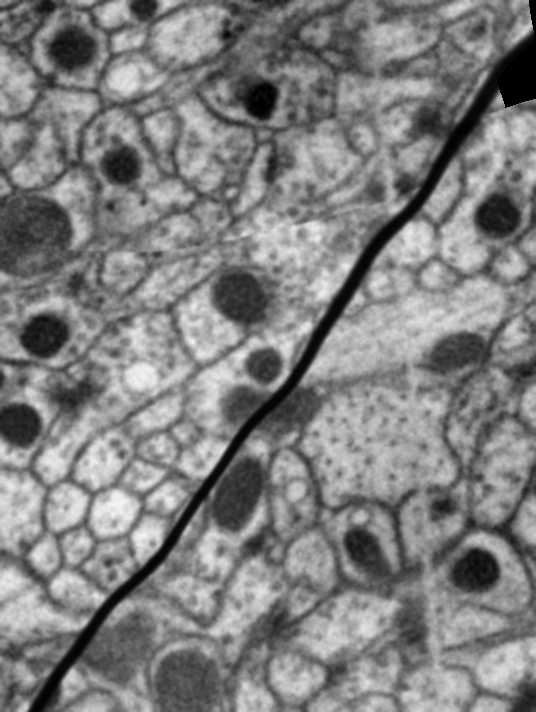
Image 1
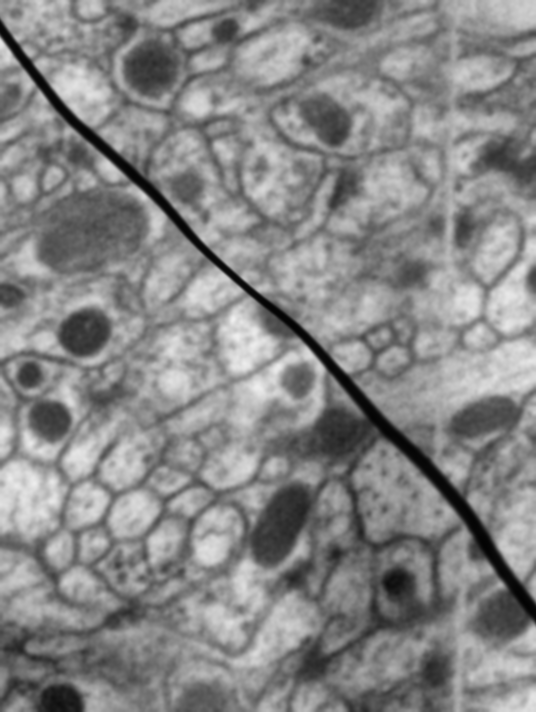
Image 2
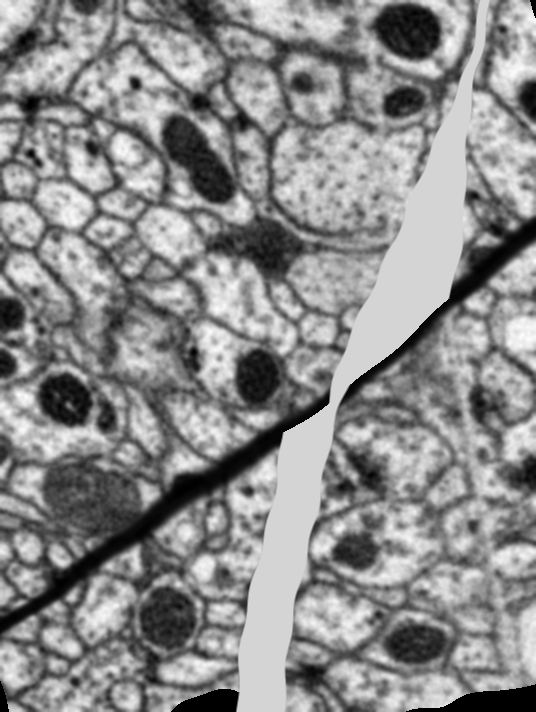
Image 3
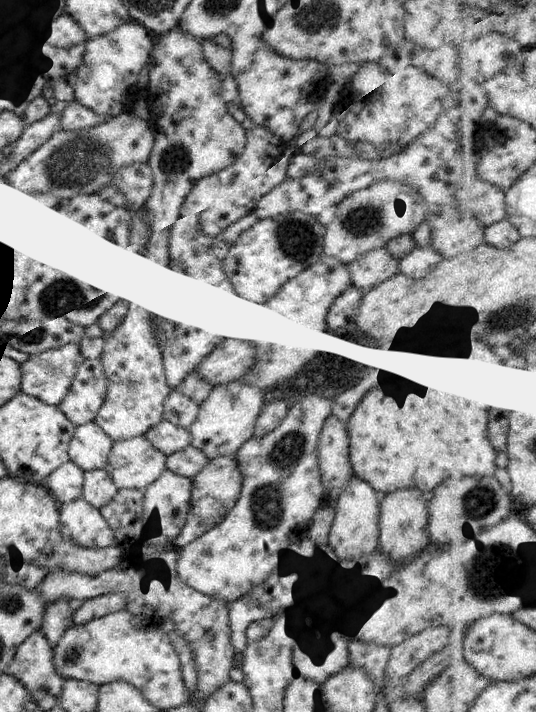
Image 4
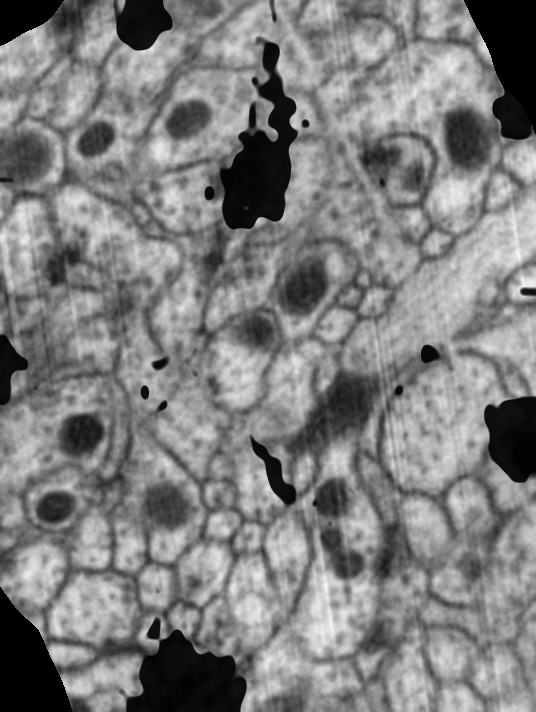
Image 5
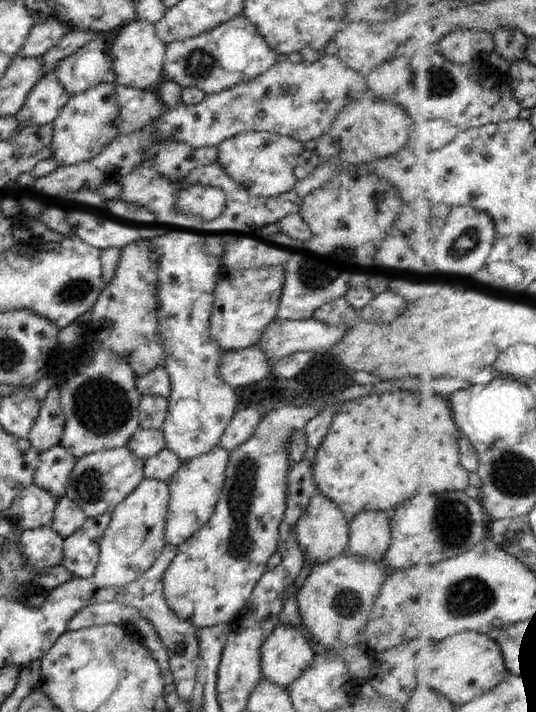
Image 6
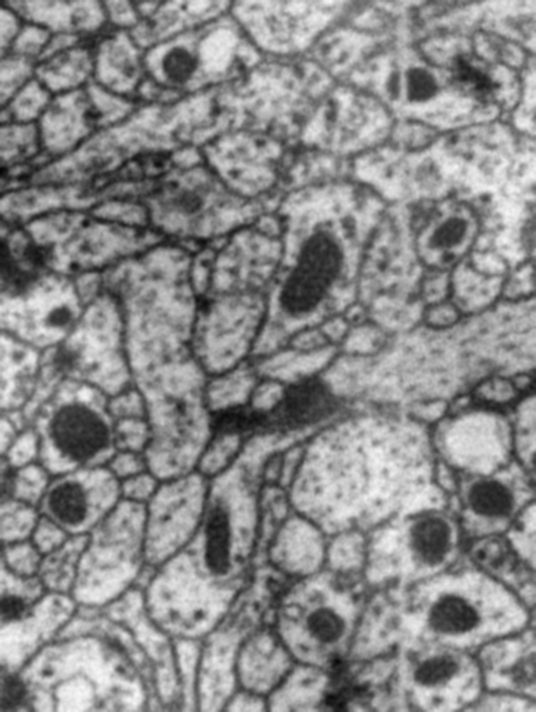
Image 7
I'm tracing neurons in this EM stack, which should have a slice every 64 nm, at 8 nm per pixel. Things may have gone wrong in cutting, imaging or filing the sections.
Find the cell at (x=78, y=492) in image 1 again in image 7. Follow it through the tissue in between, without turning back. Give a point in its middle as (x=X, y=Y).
(x=30, y=482)

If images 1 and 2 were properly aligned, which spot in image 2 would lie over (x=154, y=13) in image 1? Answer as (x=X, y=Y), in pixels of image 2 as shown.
(x=234, y=37)

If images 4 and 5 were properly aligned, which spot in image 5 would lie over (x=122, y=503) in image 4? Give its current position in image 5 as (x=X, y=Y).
(x=211, y=620)

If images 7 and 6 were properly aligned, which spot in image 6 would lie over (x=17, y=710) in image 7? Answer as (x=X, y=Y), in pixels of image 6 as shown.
(x=39, y=694)

